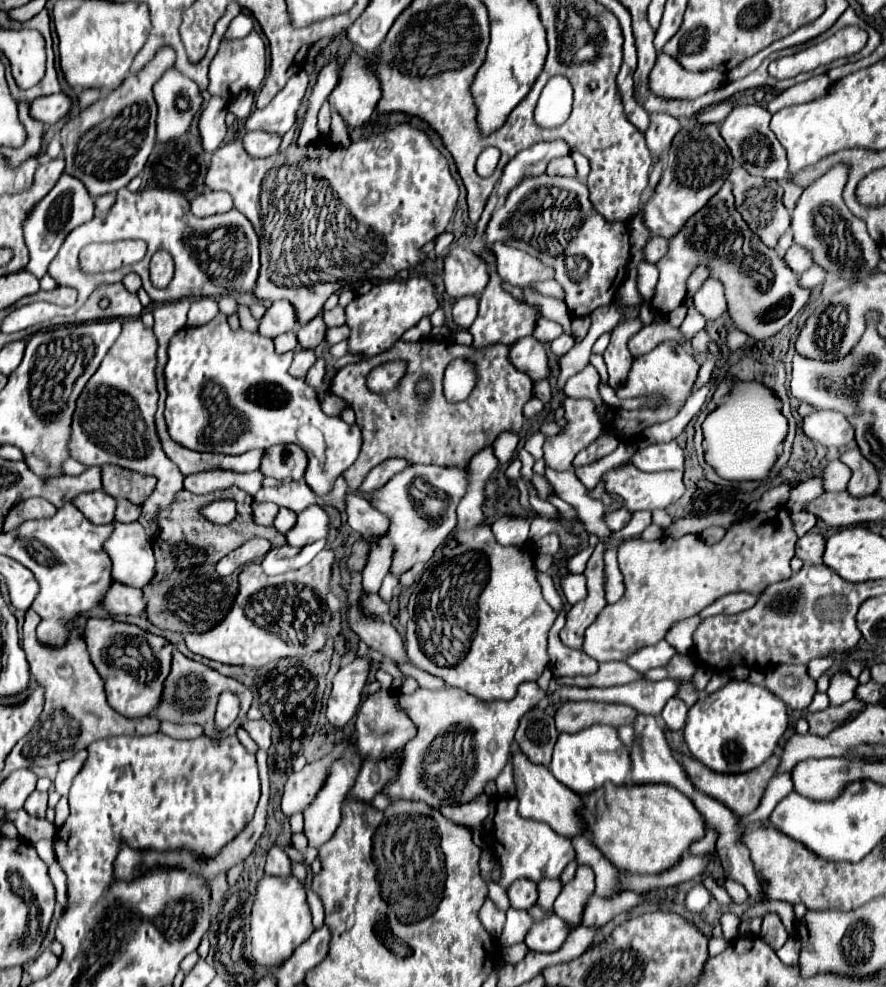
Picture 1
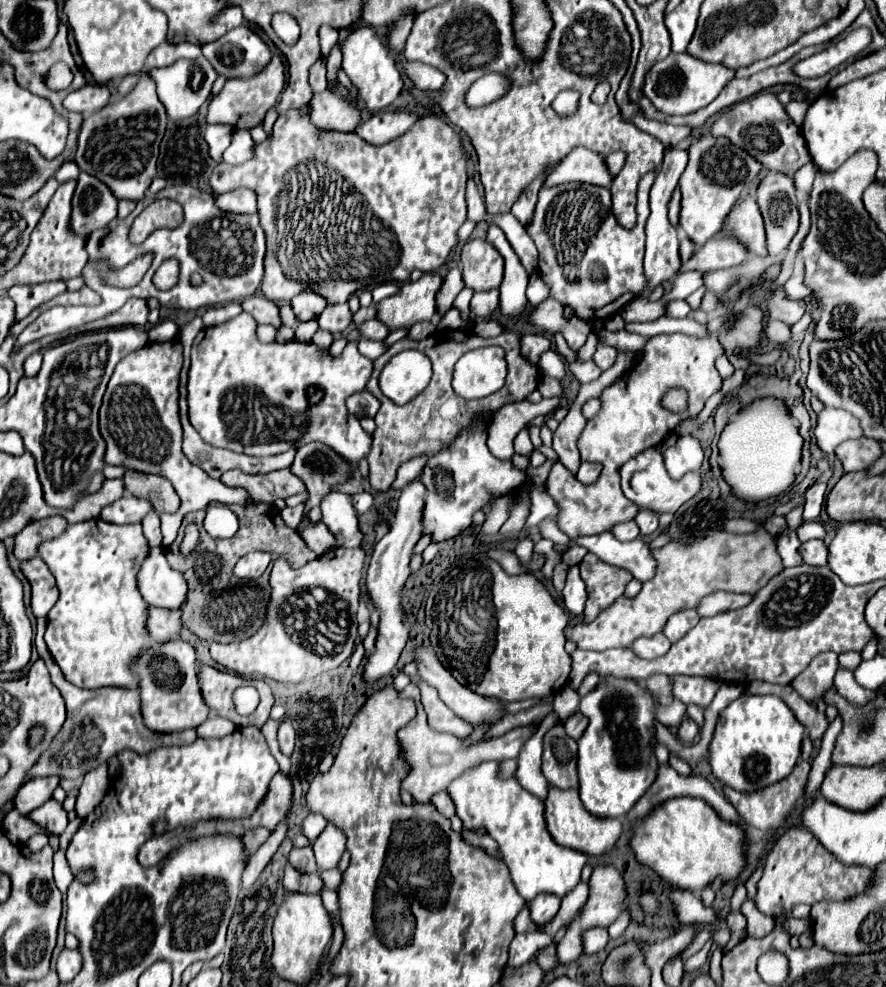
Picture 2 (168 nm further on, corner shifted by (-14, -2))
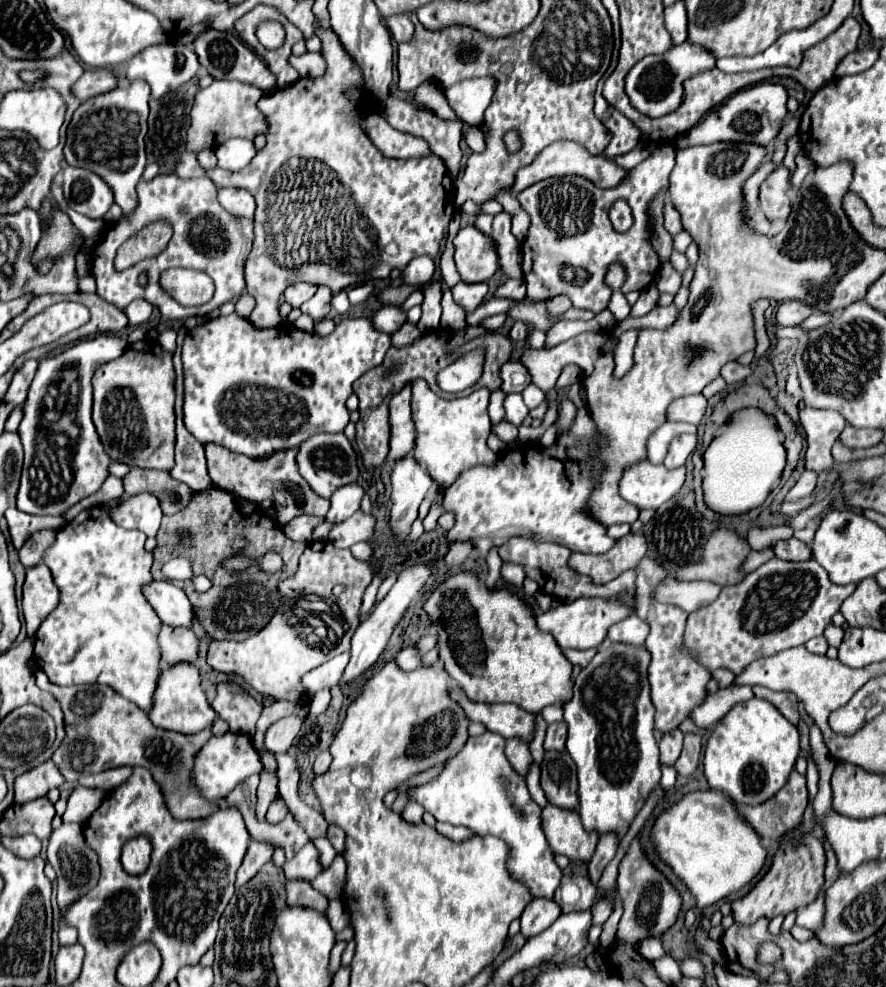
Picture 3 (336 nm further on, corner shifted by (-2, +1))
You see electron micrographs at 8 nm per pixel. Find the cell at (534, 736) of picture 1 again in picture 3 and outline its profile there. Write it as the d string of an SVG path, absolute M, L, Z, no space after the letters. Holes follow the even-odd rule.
M544 752L544 760L540 764L542 770L542 788L550 804L560 808L576 808L578 806L578 784L576 784L576 766L568 752Z

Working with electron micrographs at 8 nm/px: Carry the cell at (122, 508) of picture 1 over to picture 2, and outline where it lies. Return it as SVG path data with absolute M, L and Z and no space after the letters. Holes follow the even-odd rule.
M158 513L146 515L144 521L142 521L142 527L144 527L144 535L146 535L146 539L150 541L152 547L162 545L162 533L160 533L160 519L158 519Z

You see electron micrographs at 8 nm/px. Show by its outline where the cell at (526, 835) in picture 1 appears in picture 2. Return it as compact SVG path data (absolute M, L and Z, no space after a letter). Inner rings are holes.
M488 761L468 769L464 775L454 779L446 791L464 827L484 827L498 843L500 855L510 869L510 877L526 901L532 901L540 893L564 897L578 885L580 871L588 857L576 855L576 851L568 851L554 843L544 823L544 803L528 793L514 775L508 779L500 777L500 761Z

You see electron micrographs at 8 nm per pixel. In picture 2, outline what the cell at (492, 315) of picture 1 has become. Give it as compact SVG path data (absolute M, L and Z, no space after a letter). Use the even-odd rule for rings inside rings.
M488 227L486 239L500 251L500 255L504 257L504 263L506 263L504 281L500 285L500 311L510 317L518 315L526 307L528 273L526 273L524 265L520 263L518 255L514 253L512 245L508 243L504 231L500 231L498 227Z

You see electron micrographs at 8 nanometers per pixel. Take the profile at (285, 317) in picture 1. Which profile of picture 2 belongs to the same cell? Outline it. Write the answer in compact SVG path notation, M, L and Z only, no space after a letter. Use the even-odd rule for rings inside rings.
M302 291L292 299L292 309L300 321L316 319L326 307L326 299L314 291Z

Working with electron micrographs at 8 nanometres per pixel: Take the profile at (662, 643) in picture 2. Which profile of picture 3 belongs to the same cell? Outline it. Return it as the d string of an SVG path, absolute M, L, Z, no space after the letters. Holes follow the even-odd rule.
M630 616L614 624L608 630L608 638L612 642L622 642L622 644L644 644L644 640L648 638L648 624L642 622L638 616Z

